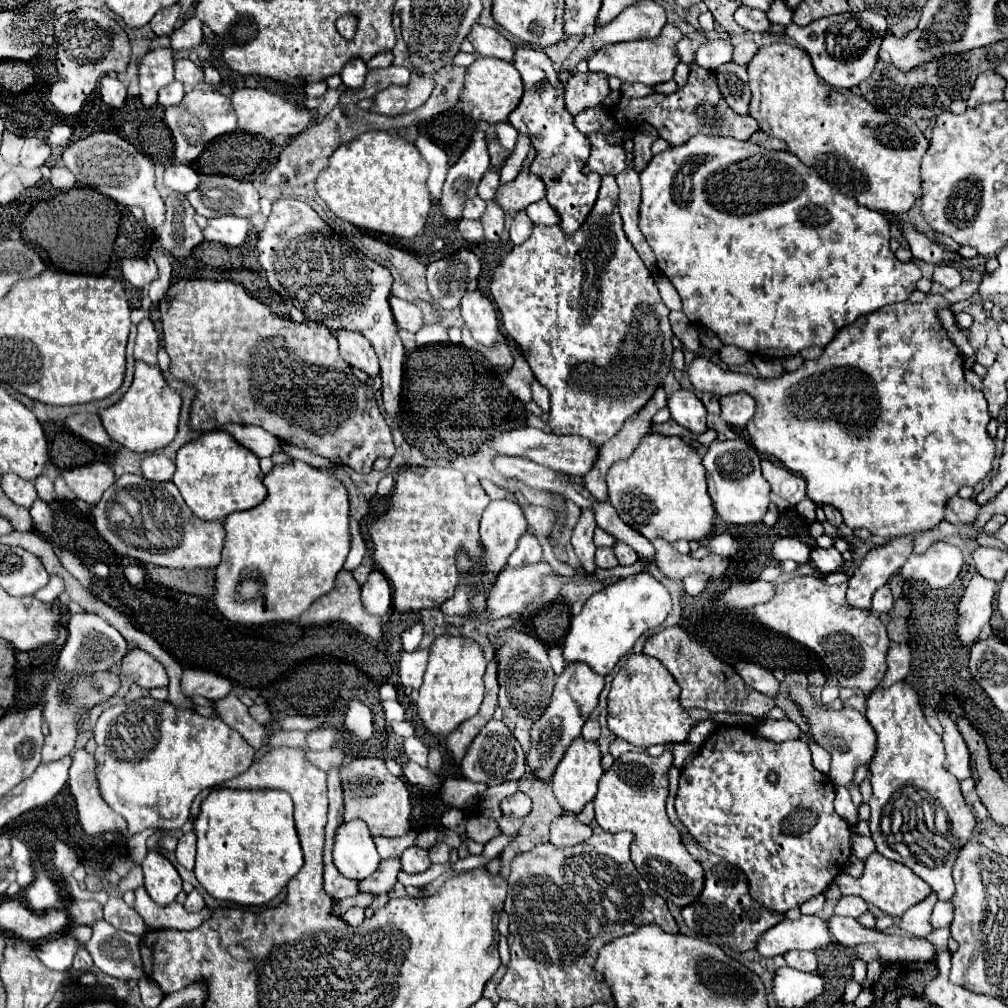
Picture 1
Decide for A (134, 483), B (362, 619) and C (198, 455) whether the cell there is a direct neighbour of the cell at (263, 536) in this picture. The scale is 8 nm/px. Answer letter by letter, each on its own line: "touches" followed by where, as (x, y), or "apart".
A: touches (223, 544)
B: touches (325, 593)
C: touches (256, 505)

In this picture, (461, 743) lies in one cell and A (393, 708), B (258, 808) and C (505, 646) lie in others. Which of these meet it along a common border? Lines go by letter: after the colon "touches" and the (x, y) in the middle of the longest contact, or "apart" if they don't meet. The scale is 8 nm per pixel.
A: apart
B: apart
C: touches (497, 680)

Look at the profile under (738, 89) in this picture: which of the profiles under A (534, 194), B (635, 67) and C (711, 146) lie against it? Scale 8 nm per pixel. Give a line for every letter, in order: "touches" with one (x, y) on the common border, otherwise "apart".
A: apart
B: apart
C: apart

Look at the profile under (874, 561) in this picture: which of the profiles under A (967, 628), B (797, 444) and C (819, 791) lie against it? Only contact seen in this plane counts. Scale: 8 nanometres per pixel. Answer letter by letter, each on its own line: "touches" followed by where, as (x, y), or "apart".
A: apart
B: touches (905, 535)
C: apart

